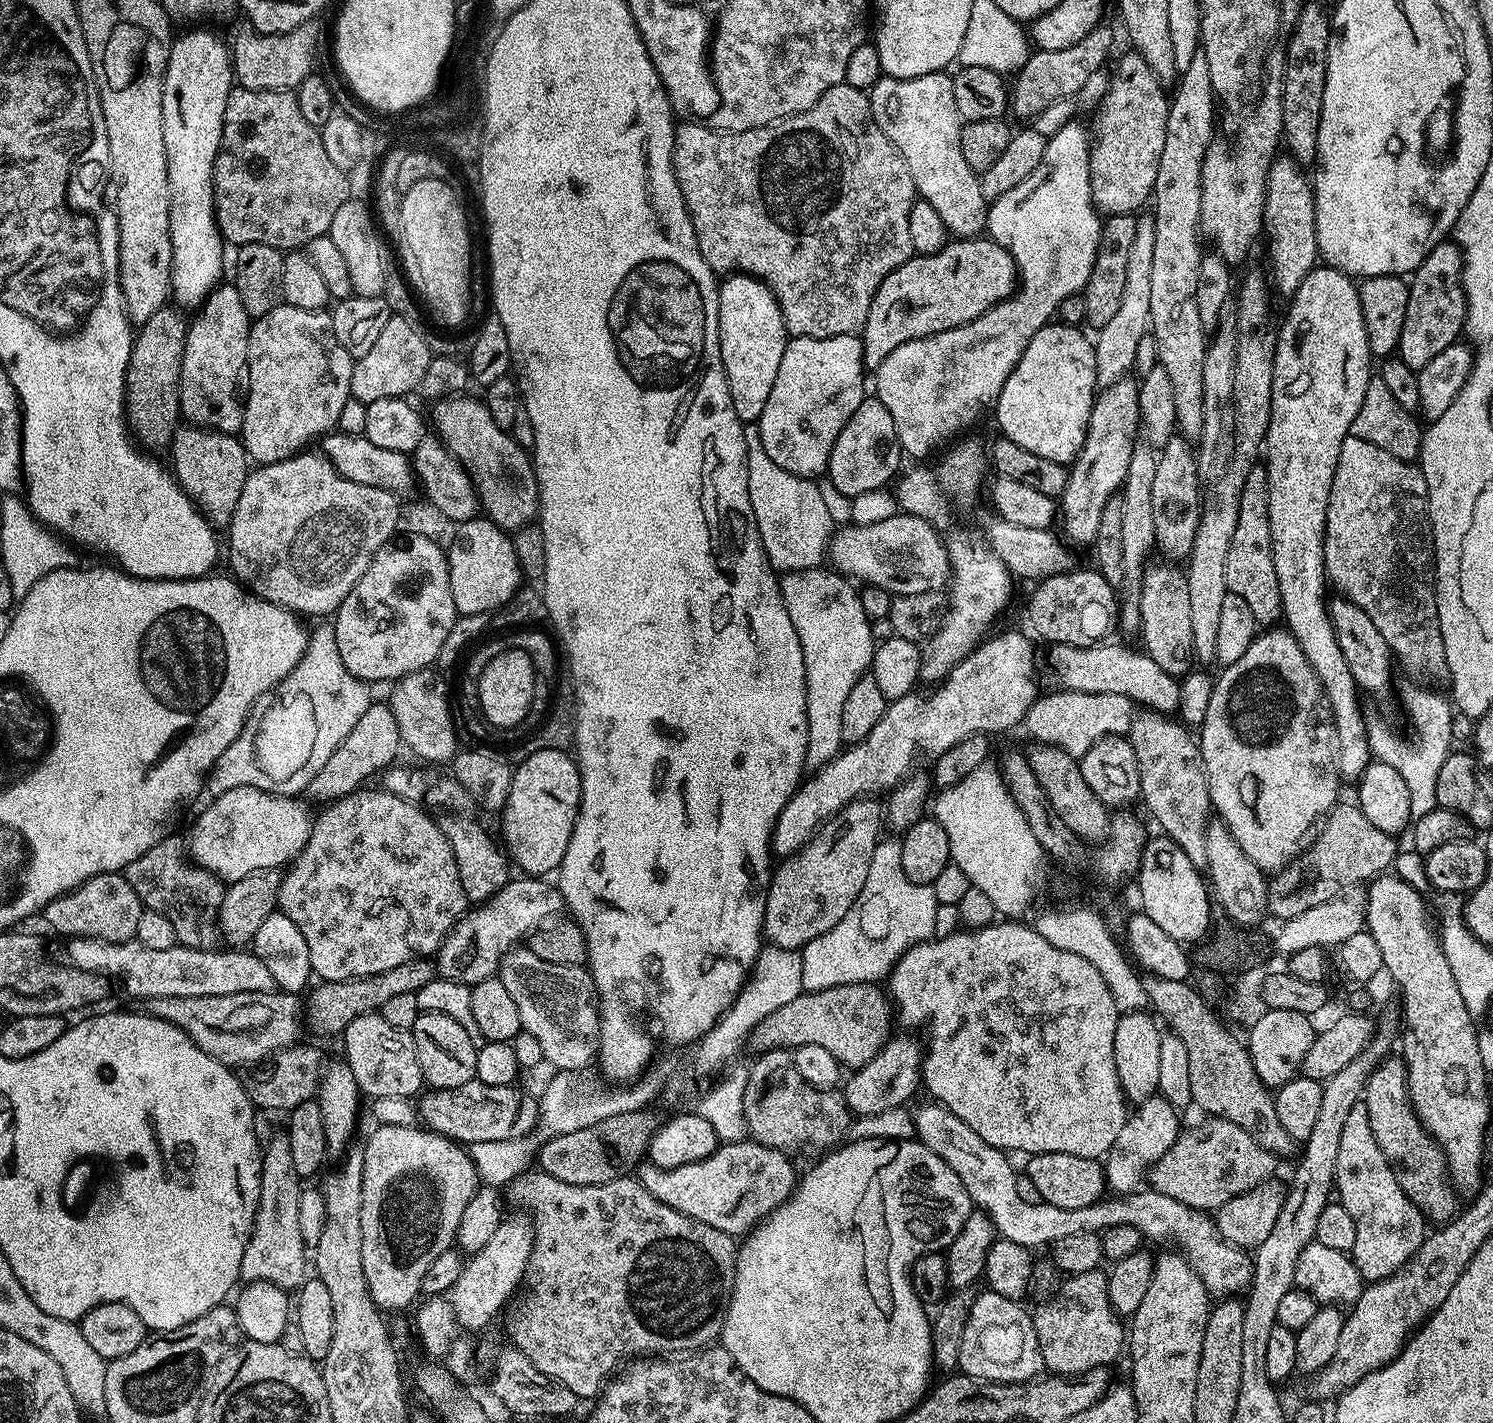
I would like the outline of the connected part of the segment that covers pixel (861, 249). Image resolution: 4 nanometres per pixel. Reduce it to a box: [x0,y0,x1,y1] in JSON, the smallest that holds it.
[672,82,918,340]

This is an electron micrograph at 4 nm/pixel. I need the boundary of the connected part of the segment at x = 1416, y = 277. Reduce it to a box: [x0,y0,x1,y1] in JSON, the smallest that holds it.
[1398,242,1466,370]

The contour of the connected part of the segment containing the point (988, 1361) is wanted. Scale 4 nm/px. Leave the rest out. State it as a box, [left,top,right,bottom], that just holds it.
[958,1290,1043,1383]

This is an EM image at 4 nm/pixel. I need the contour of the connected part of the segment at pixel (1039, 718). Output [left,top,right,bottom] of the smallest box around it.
[1024,690,1132,756]

